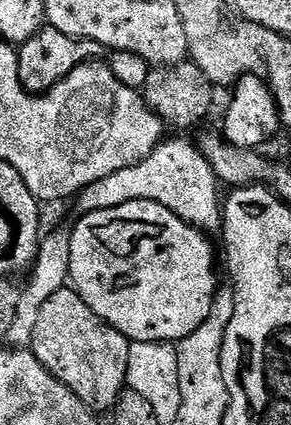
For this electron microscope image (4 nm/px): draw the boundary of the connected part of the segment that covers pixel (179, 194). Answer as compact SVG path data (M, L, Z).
M164 140L143 161L125 167L89 187L78 194L80 214L101 211L109 207L121 207L126 201L156 201L165 206L173 215L177 215L185 223L202 229L208 235L220 232L223 223L221 208L221 182L215 176L213 167L199 150L198 144L187 141Z

